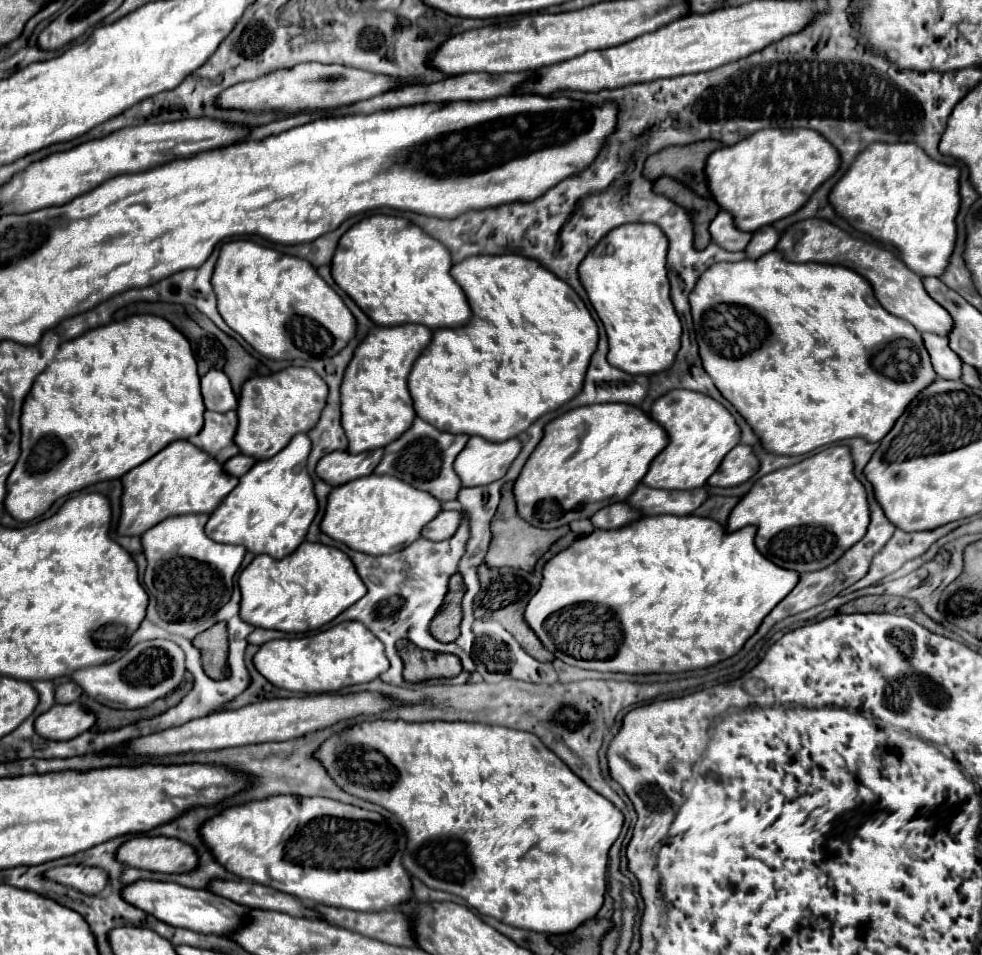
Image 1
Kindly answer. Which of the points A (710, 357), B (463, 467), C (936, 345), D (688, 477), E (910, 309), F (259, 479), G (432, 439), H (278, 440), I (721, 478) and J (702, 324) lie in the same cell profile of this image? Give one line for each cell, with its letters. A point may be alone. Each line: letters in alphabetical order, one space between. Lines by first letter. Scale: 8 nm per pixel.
A J
B
C
D
E
F
G
H
I

